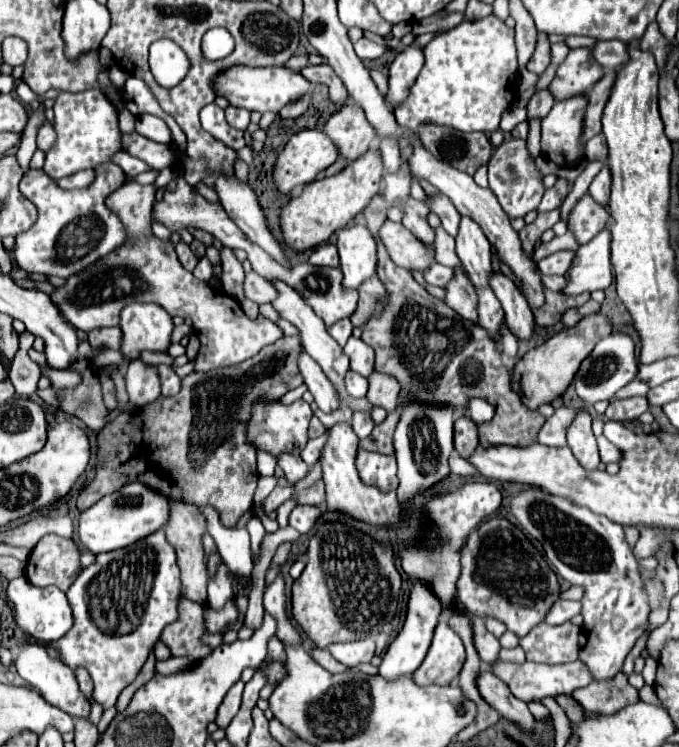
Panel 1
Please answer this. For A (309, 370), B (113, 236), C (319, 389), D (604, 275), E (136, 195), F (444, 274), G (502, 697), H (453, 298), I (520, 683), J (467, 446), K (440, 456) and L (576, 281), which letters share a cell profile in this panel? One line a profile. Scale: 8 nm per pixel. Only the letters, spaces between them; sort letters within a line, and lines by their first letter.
A C
B
D L
E
F
G
H
I
J
K

